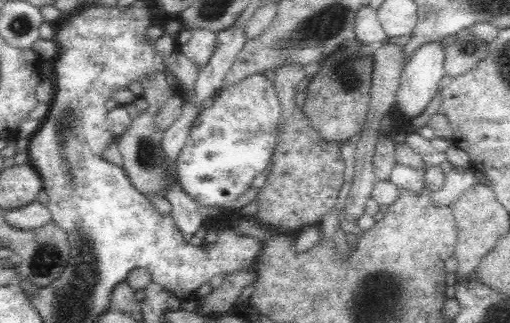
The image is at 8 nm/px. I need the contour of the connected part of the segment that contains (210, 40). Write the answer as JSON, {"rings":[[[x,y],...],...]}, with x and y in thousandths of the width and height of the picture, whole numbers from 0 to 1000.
{"rings":[[[380,87],[373,99],[376,105],[375,121],[365,136],[349,136],[349,155],[388,214],[396,217],[420,170],[425,102],[412,99],[402,87]]]}

